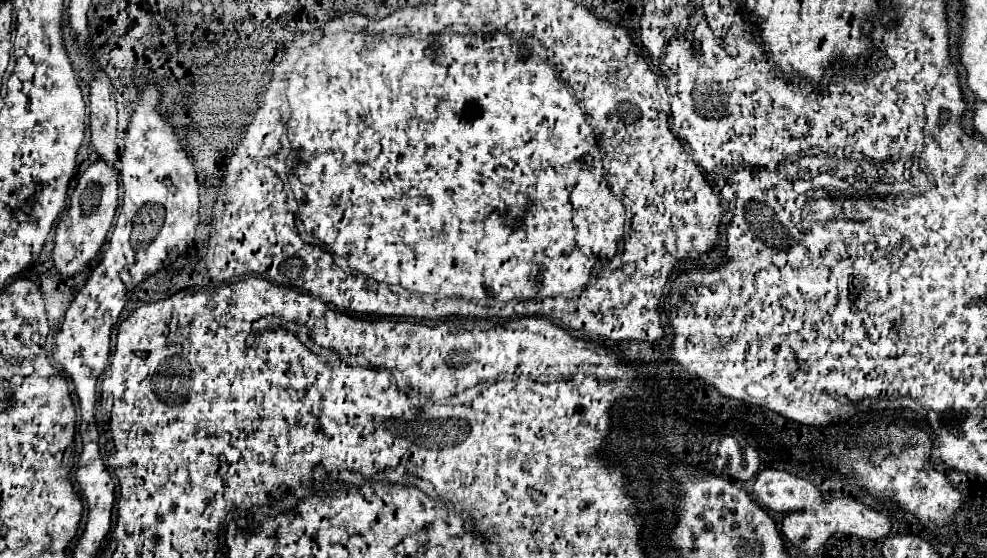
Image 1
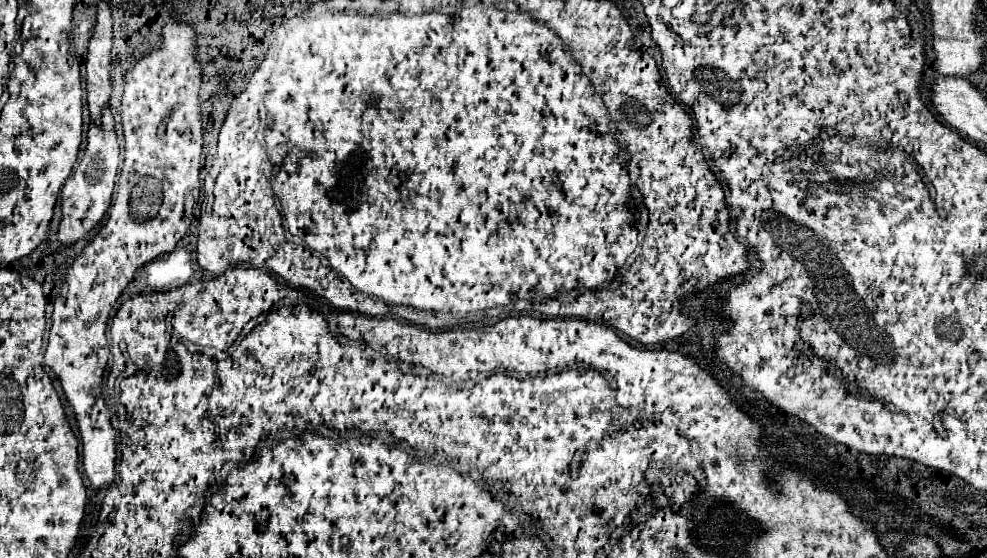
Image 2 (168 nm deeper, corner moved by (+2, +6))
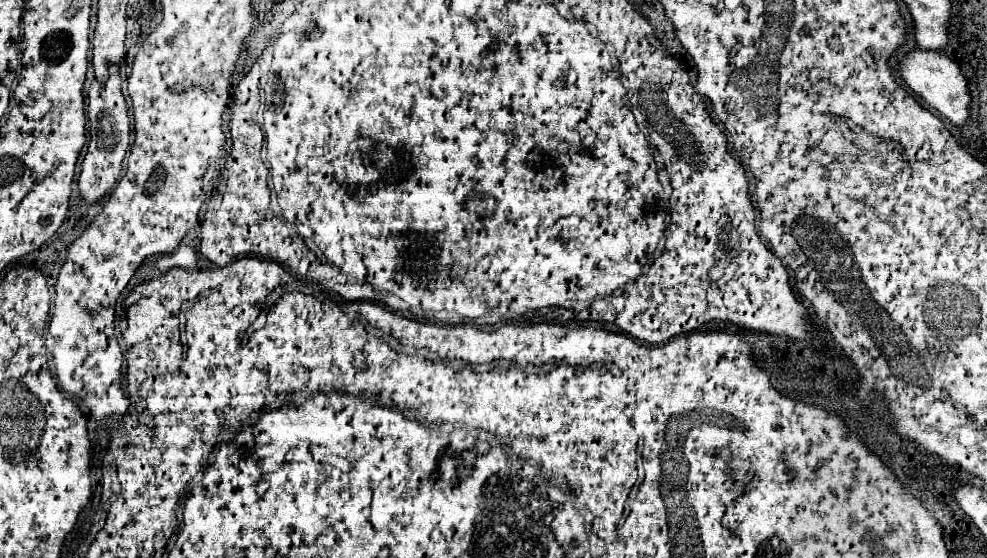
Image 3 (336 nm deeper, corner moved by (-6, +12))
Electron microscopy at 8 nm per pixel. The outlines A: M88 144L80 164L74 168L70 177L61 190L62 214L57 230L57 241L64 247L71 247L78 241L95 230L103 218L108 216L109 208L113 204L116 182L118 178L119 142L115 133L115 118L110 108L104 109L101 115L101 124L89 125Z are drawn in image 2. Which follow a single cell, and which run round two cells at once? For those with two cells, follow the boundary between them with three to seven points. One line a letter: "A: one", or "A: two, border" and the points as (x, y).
A: one

